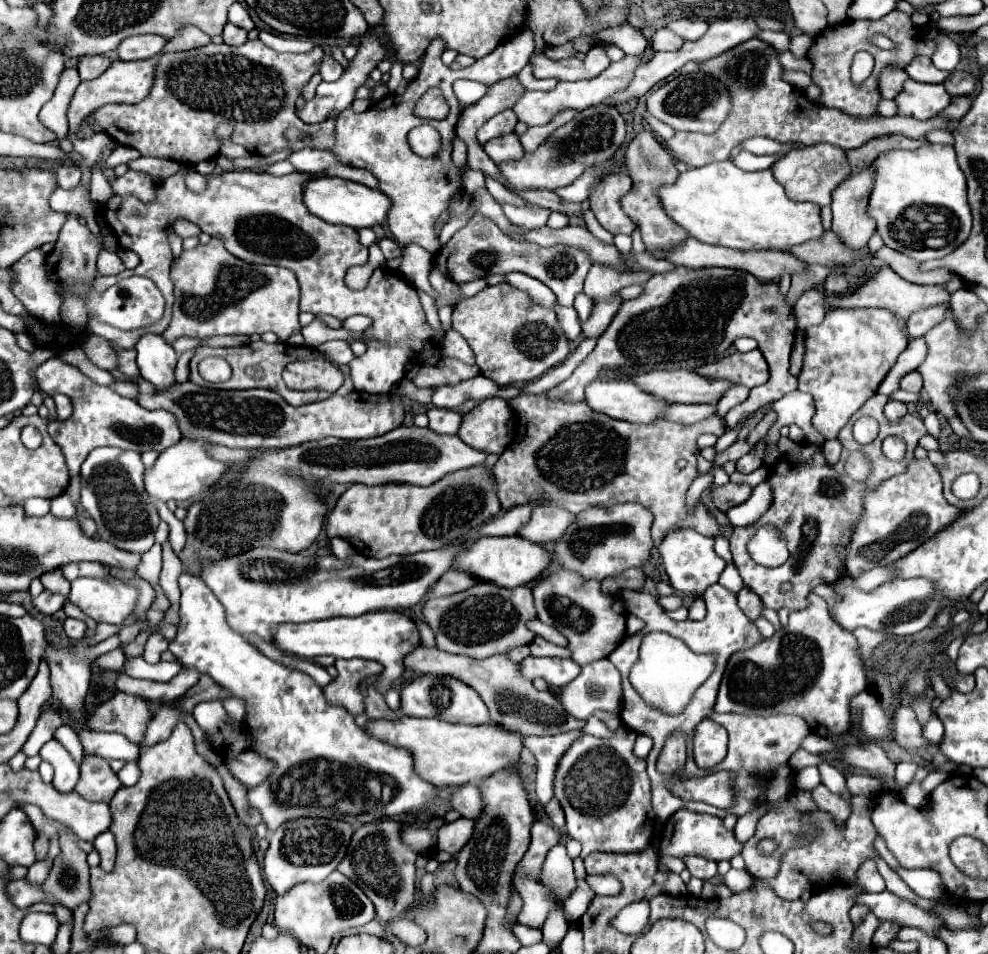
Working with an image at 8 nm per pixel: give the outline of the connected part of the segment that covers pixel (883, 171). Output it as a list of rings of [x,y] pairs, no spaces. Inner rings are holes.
[[[926,142],[924,146],[916,150],[888,150],[888,152],[882,152],[874,160],[874,168],[876,168],[876,184],[870,196],[868,214],[876,220],[878,232],[886,246],[918,262],[926,262],[934,258],[944,258],[968,238],[970,228],[972,228],[972,216],[966,202],[966,178],[956,162],[956,152],[952,146]],[[914,204],[936,206],[936,208],[948,210],[948,220],[942,228],[948,228],[950,232],[940,234],[940,242],[936,242],[936,248],[920,248],[920,250],[908,248],[892,236],[892,224],[896,222],[896,218],[900,218],[904,210]]]

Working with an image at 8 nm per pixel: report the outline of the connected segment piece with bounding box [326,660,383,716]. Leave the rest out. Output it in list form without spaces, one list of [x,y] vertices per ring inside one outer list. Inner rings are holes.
[[[336,660],[334,666],[338,670],[338,678],[328,684],[328,694],[326,694],[328,702],[337,706],[344,706],[354,716],[363,713],[364,703],[359,689],[360,682],[372,674],[380,674],[383,671],[383,666],[380,662],[372,662],[372,660]]]

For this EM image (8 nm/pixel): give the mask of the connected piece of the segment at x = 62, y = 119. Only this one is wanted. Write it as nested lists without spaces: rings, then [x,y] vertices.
[[[66,68],[64,76],[60,76],[60,84],[54,92],[54,98],[40,110],[40,122],[48,126],[50,130],[54,130],[58,140],[62,140],[68,134],[66,112],[68,112],[68,104],[78,84],[80,84],[80,76],[76,68]]]

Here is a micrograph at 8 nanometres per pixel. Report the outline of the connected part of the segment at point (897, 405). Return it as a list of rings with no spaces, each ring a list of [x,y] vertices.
[[[888,402],[886,408],[884,408],[884,414],[886,414],[888,422],[896,422],[902,416],[906,416],[906,404],[902,404],[902,402]]]

